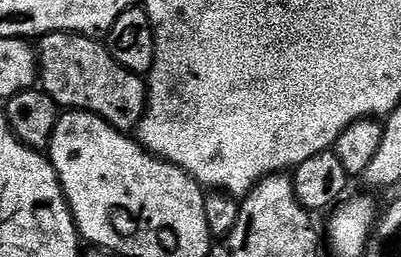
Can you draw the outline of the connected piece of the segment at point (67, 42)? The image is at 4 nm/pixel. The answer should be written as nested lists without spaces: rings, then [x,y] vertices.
[[[48,33],[39,38],[38,85],[61,110],[93,113],[121,133],[131,134],[148,107],[145,78],[118,63],[107,44],[77,33]]]

